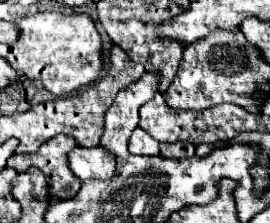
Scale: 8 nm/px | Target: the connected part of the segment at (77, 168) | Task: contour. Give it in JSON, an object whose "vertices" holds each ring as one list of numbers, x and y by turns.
{"vertices":[[96,146,96,148,80,148,70,152,70,170,80,178,100,178,108,180,116,174,116,158,110,150]]}

